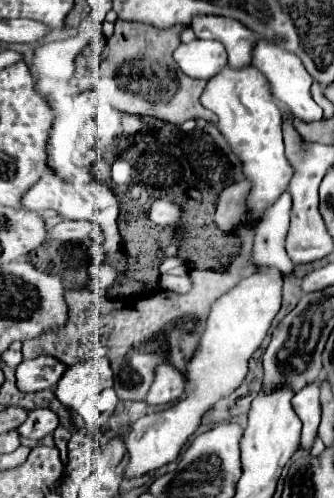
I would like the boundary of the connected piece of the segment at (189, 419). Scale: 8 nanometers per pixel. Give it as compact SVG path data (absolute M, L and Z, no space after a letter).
M262 267L262 269L258 269L258 273L254 273L252 277L244 279L244 281L240 281L234 289L230 289L226 295L222 295L212 305L206 331L204 331L204 335L200 339L200 347L198 347L196 355L192 357L192 361L188 365L188 387L190 387L190 393L188 393L186 399L178 401L176 405L170 405L168 411L150 413L150 415L146 415L146 417L142 417L142 419L138 419L134 423L134 427L132 427L132 431L130 431L128 439L126 439L126 449L128 449L128 455L130 455L130 463L128 463L128 469L126 469L126 479L144 475L148 471L154 471L154 469L174 461L180 455L180 451L186 445L188 437L198 429L202 413L208 411L222 397L230 395L242 383L242 379L246 377L248 359L260 347L262 339L266 337L268 327L270 327L272 319L276 317L276 313L280 309L280 301L282 301L282 273L278 269L272 269L272 267Z

